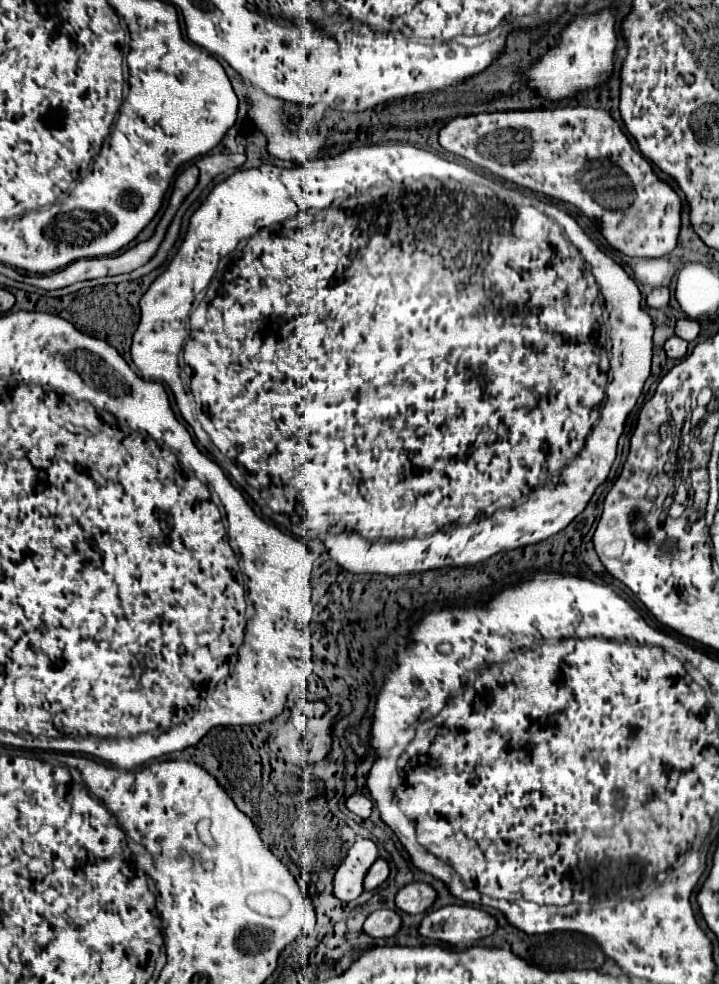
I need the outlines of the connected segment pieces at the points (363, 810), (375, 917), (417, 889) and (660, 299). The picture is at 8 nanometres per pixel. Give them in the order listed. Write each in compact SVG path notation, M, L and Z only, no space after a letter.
M359 792L351 794L351 796L345 800L345 806L347 806L347 810L351 810L353 814L357 814L357 816L361 816L361 818L369 818L369 814L371 814L371 810L373 810L373 802L371 802L367 796L359 794Z
M375 910L363 924L363 932L371 938L389 938L401 926L401 918L393 910Z
M411 882L403 886L395 896L395 906L407 914L423 914L435 902L437 892L425 882Z
M655 288L647 294L647 306L649 308L665 308L667 302L669 302L669 288Z

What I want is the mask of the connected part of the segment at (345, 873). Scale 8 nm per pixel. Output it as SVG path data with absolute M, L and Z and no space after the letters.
M357 838L347 850L343 862L333 874L333 894L343 902L351 902L363 892L363 878L377 858L377 846L371 840Z

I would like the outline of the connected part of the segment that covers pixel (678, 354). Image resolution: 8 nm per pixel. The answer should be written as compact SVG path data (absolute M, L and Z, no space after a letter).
M673 336L673 338L669 338L665 342L665 354L667 354L667 358L681 360L685 356L685 352L687 352L687 342L681 340L679 336Z

